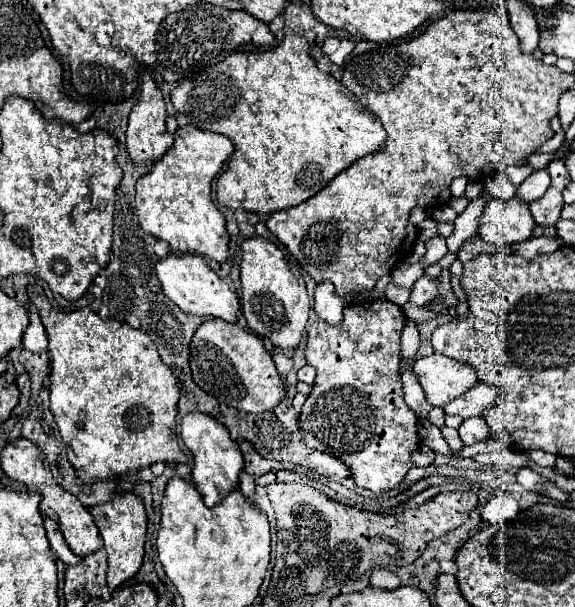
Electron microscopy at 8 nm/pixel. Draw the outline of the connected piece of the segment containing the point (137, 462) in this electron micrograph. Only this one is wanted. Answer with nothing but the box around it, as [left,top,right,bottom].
[27,282,187,484]

